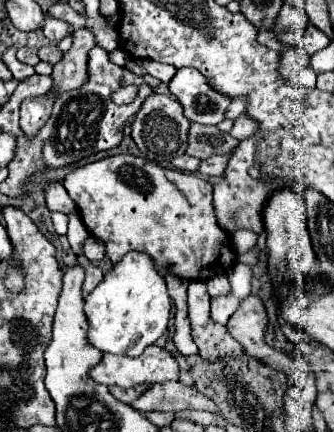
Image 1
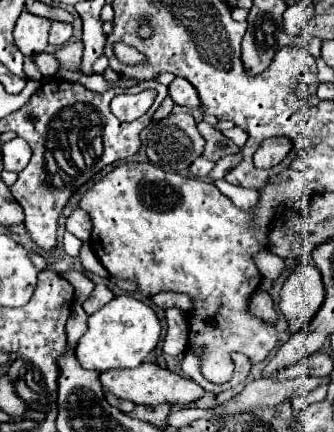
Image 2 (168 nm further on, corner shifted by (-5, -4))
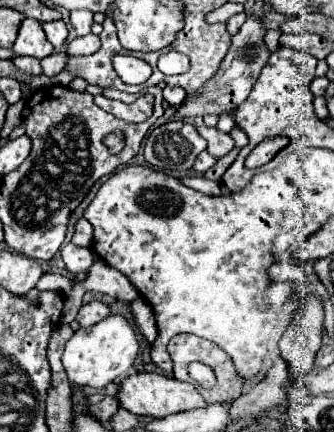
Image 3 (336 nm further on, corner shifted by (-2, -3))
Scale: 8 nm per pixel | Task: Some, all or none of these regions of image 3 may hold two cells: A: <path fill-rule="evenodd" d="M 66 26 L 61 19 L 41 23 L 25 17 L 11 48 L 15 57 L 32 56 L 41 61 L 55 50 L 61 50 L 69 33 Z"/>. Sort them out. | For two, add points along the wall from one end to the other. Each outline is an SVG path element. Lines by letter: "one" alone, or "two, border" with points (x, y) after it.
A: two, border (42, 23), (41, 26), (46, 39), (56, 49)

